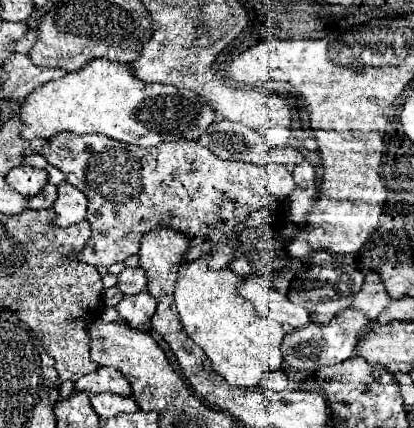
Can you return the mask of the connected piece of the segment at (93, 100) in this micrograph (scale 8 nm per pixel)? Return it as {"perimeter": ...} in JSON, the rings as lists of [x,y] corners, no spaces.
{"perimeter":[[[99,58],[31,92],[21,104],[19,120],[25,140],[47,140],[63,130],[71,130],[75,134],[105,134],[137,146],[159,146],[171,140],[199,138],[217,116],[205,100],[189,90],[141,82],[127,70],[127,64]]]}

